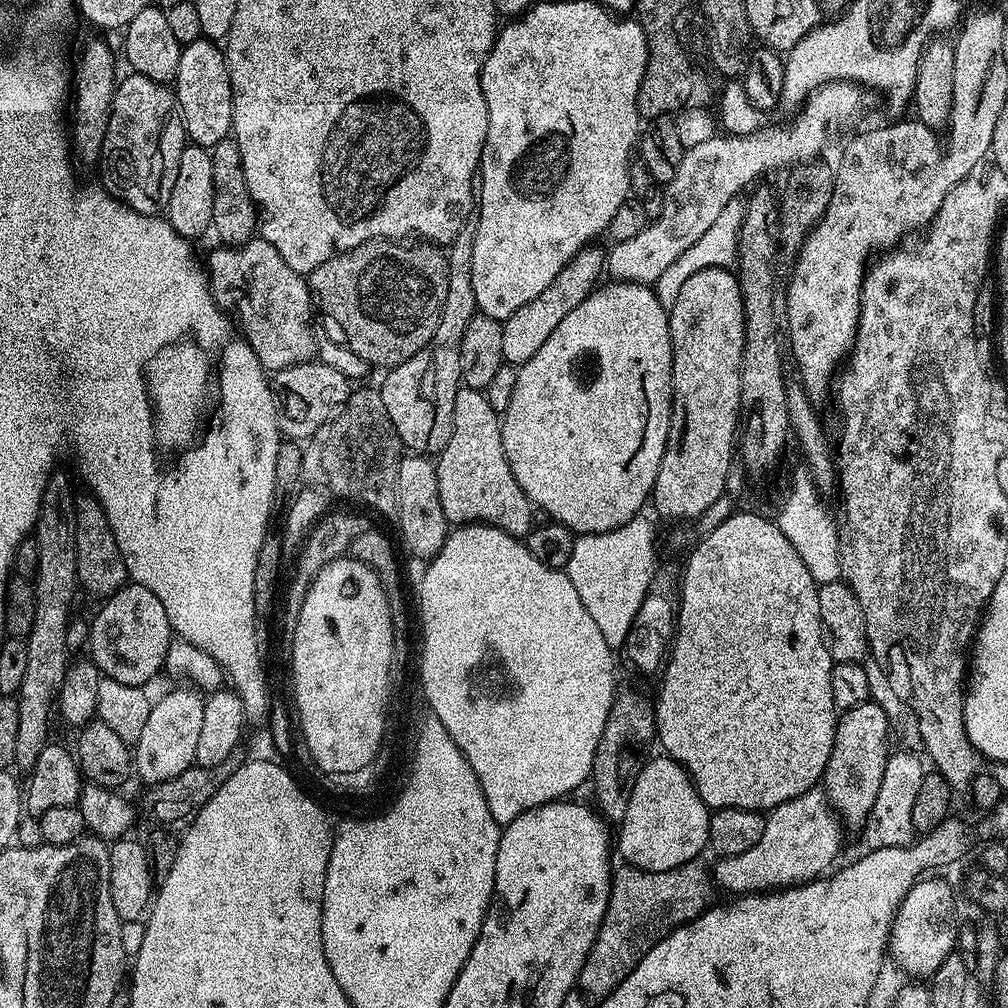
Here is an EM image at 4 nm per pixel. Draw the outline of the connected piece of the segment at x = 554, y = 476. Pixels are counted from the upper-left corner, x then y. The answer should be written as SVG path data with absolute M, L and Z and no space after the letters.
M608 282L605 288L597 287L578 306L574 306L574 310L570 310L570 314L558 322L558 330L546 338L538 354L534 354L530 362L519 365L510 406L506 406L500 421L502 450L506 450L506 462L510 462L510 470L514 470L514 478L518 478L518 486L522 486L529 502L546 510L552 522L563 524L574 534L612 531L622 527L639 517L642 512L640 507L649 503L668 445L668 431L672 421L672 343L668 313L669 309L658 302L655 291L649 285Z

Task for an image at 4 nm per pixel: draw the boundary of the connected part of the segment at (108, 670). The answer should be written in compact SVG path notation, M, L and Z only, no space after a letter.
M128 582L108 596L103 604L104 606L89 623L90 634L87 647L90 659L98 666L105 679L136 688L145 687L157 673L161 673L174 634L162 602L146 586Z

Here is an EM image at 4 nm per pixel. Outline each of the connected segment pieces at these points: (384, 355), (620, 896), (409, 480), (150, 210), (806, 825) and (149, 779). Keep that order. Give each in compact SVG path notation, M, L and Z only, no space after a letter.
M383 239L367 240L365 244L359 244L350 250L339 252L337 256L331 256L329 260L322 262L322 266L318 266L312 272L307 273L306 283L314 297L315 303L318 305L319 315L321 312L324 315L325 322L328 323L327 335L354 351L373 369L384 368L383 370L391 370L397 368L402 362L414 358L414 354L418 354L418 350L422 350L422 346L426 346L430 342L430 338L434 338L434 334L438 330L440 315L442 315L442 306L446 302L447 277L448 261L445 253L439 247L433 246L428 242L397 242L396 240Z
M700 862L661 872L647 872L631 866L617 867L600 933L596 935L594 946L580 971L579 991L584 991L593 1002L605 1000L659 940L704 913L704 909L713 903L712 888L713 877Z
M408 454L400 461L398 470L398 510L396 516L400 520L400 540L404 548L421 562L427 562L442 550L446 542L450 525L442 510L442 502L438 498L438 478L435 463L424 454Z
M128 74L116 85L98 164L104 167L103 187L138 214L159 216L170 202L170 190L178 178L178 158L186 147L186 133L174 119L177 108L176 93L167 84Z
M817 786L806 794L798 794L798 798L782 802L782 806L771 809L764 816L762 838L758 838L750 850L722 856L715 861L715 883L732 892L728 894L751 894L795 888L798 884L823 877L833 867L831 864L840 852L840 843L844 840L840 828L842 821L829 804L823 787Z
M180 688L153 703L142 733L134 745L133 769L145 785L169 781L190 767L196 758L198 733L202 726L203 697L192 688Z

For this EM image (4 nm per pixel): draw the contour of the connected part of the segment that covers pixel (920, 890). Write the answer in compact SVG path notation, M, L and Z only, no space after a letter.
M928 879L917 880L908 891L892 923L892 935L888 938L891 959L912 978L931 977L957 947L956 928L952 925L952 892L946 881Z

